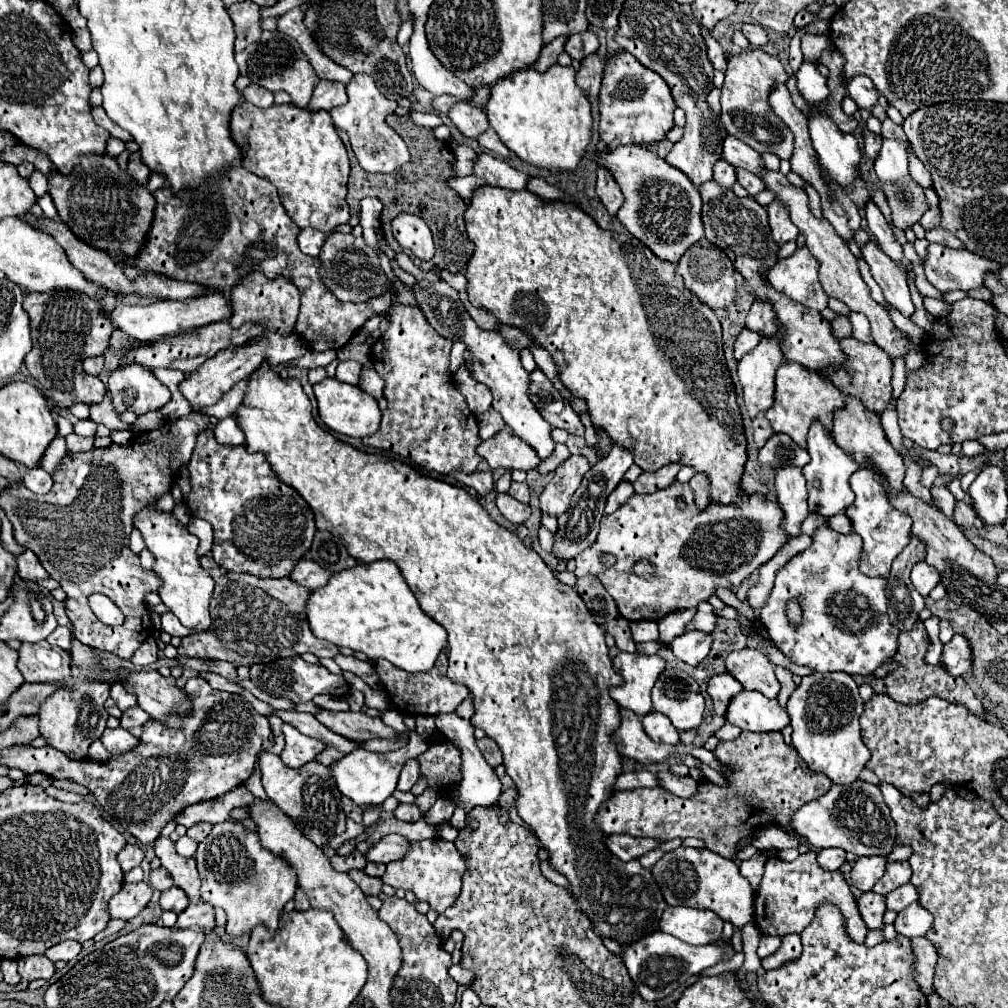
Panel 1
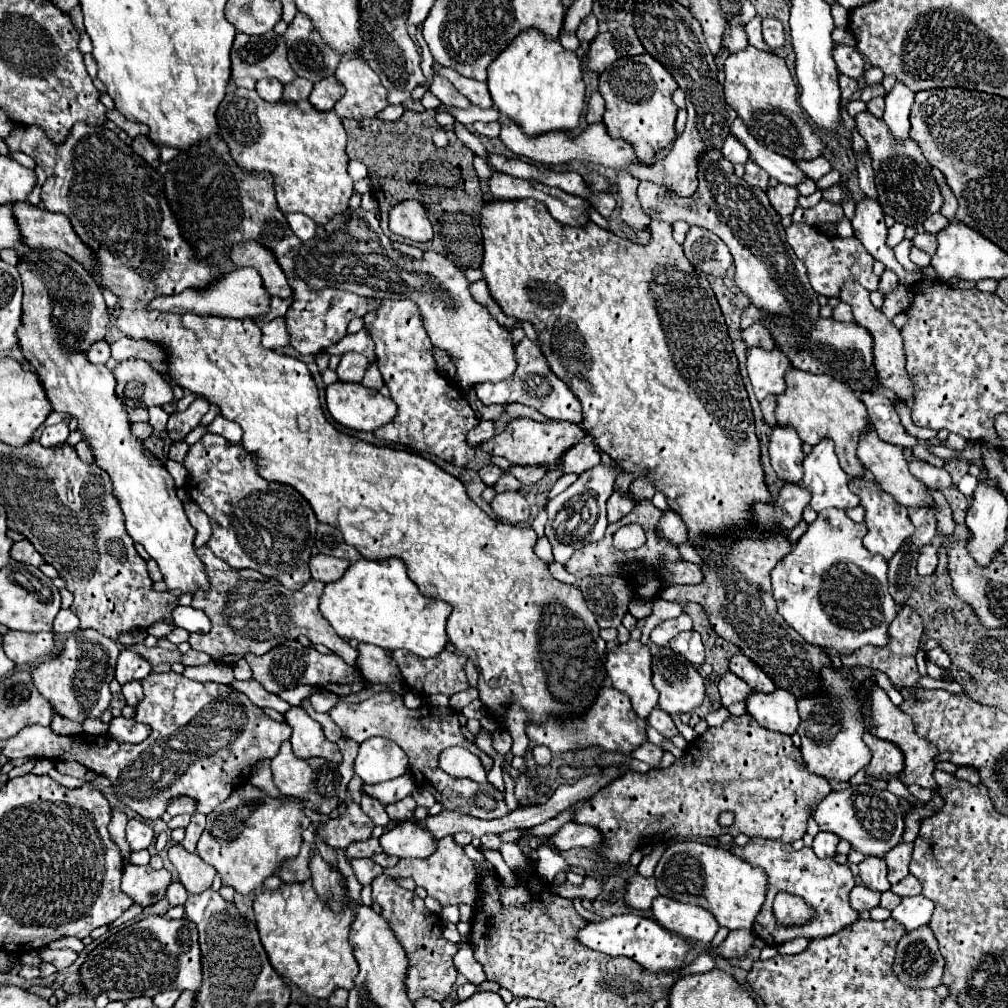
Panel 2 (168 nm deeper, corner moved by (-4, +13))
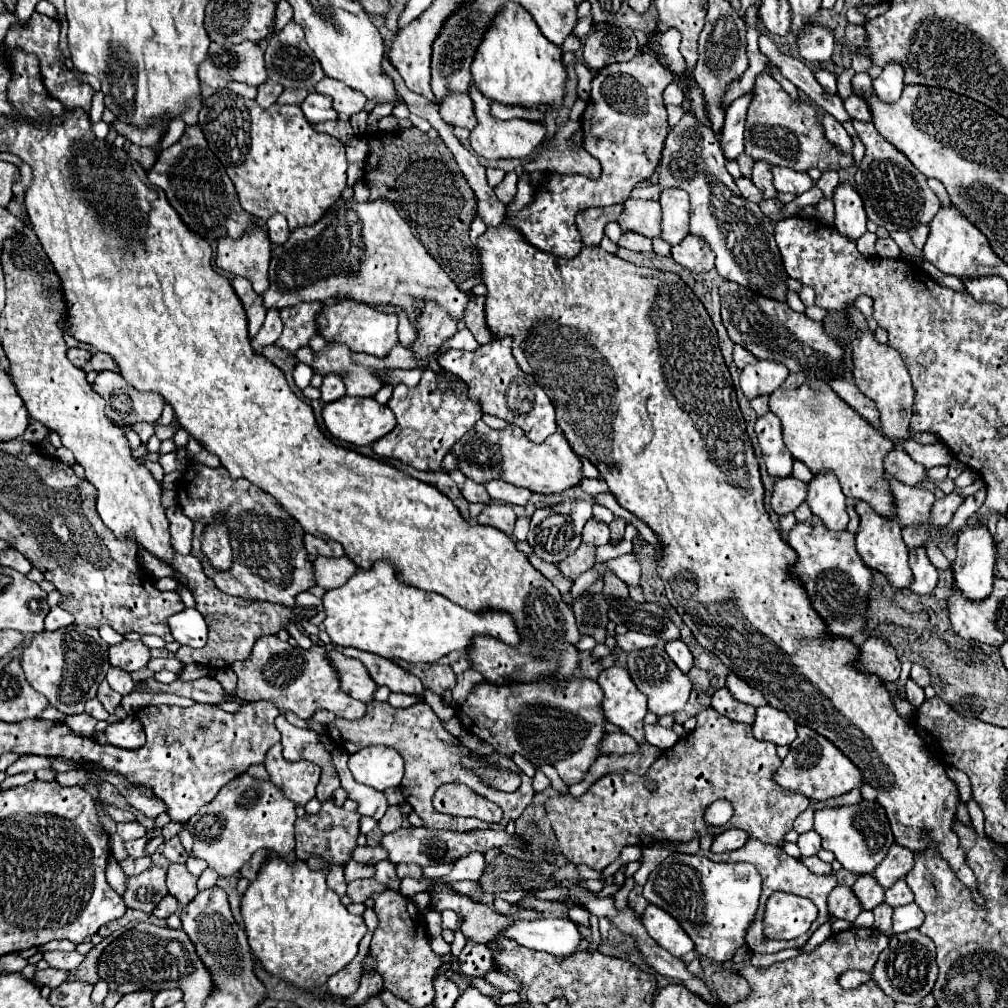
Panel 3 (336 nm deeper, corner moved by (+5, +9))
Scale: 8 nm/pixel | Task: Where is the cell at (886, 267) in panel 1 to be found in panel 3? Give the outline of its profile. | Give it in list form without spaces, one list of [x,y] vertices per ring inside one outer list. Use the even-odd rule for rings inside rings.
[[[839,183],[833,191],[833,201],[837,231],[857,241],[867,231],[867,215],[859,193],[849,183]]]

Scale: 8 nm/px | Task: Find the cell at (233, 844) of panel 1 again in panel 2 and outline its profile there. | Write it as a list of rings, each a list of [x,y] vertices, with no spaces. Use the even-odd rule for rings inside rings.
[[[250,783],[240,785],[234,793],[208,815],[208,827],[198,841],[198,855],[212,865],[222,877],[222,885],[230,885],[242,897],[260,889],[264,881],[282,869],[284,861],[298,857],[302,831],[310,819],[298,803],[284,803],[264,795]]]

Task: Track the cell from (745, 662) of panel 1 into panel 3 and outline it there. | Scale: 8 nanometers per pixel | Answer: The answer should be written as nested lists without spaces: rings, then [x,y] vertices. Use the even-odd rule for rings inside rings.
[[[731,673],[729,679],[727,679],[727,689],[729,689],[731,695],[733,695],[737,701],[741,701],[741,703],[747,703],[747,705],[751,705],[751,707],[763,707],[763,705],[767,705],[767,701],[765,701],[765,697],[761,695],[761,691],[749,687],[743,679],[735,677],[733,673]]]

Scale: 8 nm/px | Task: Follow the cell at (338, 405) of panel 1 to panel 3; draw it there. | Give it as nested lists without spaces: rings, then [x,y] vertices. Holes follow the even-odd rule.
[[[349,395],[341,397],[339,401],[327,403],[325,409],[323,409],[323,419],[325,419],[325,425],[327,425],[329,433],[335,439],[353,443],[357,447],[375,443],[383,435],[391,433],[395,429],[395,425],[397,425],[395,415],[387,405],[379,405],[375,399],[361,399],[361,397],[349,397]]]

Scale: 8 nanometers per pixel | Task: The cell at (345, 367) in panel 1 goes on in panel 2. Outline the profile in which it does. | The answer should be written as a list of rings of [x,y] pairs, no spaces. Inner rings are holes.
[[[344,353],[340,359],[340,365],[336,369],[340,381],[352,381],[360,383],[364,377],[364,371],[368,369],[368,359],[360,353]]]

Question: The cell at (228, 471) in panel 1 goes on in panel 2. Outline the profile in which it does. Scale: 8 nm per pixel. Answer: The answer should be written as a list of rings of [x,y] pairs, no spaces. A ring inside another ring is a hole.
[[[206,433],[200,441],[196,441],[190,447],[184,459],[184,467],[188,469],[188,495],[212,519],[214,533],[206,545],[212,549],[216,557],[224,559],[234,569],[256,569],[266,577],[278,579],[288,589],[300,589],[310,579],[308,559],[312,555],[318,521],[310,503],[294,487],[258,477],[254,457],[250,457],[250,453],[246,453],[246,449],[242,449],[240,443],[230,445],[222,435],[216,433]]]

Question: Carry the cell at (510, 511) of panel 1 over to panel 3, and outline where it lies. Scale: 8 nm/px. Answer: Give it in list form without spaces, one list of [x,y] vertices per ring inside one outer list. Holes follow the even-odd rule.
[[[491,503],[487,505],[481,515],[477,517],[479,525],[489,525],[495,527],[499,531],[503,531],[505,535],[513,537],[513,525],[515,525],[515,513],[509,505],[503,503]]]

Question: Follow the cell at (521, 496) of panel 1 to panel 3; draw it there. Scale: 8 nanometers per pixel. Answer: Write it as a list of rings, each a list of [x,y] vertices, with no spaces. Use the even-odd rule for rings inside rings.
[[[467,479],[465,481],[465,485],[461,487],[461,495],[469,501],[469,503],[489,503],[491,499],[489,499],[489,495],[485,493],[485,487],[483,485],[479,485],[479,483],[475,483],[475,481],[471,481],[471,479]]]

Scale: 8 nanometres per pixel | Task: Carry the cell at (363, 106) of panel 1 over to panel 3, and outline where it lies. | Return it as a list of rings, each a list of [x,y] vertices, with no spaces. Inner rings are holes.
[[[323,77],[317,85],[315,85],[315,91],[317,93],[323,93],[323,95],[329,95],[333,99],[333,109],[339,113],[339,117],[347,119],[355,113],[359,113],[365,105],[365,97],[361,97],[361,93],[349,89],[343,81],[337,81],[337,79],[329,79],[329,77]]]

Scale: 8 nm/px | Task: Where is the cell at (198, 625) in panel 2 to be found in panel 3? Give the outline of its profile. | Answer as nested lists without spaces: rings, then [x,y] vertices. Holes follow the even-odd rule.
[[[185,609],[169,617],[171,635],[179,645],[201,649],[207,641],[207,625],[197,609]]]

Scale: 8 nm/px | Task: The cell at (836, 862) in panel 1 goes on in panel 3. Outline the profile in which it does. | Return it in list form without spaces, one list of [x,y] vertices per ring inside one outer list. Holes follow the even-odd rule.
[[[807,831],[807,833],[799,835],[797,847],[801,849],[801,855],[805,855],[805,857],[817,855],[817,851],[821,849],[821,837],[819,837],[819,833],[817,831]]]

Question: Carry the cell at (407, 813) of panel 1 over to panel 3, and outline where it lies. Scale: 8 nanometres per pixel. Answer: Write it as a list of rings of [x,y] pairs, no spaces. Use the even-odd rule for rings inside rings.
[[[389,807],[377,827],[379,827],[381,835],[387,835],[387,833],[393,833],[395,829],[399,829],[401,825],[403,825],[403,815],[401,815],[399,807]]]

